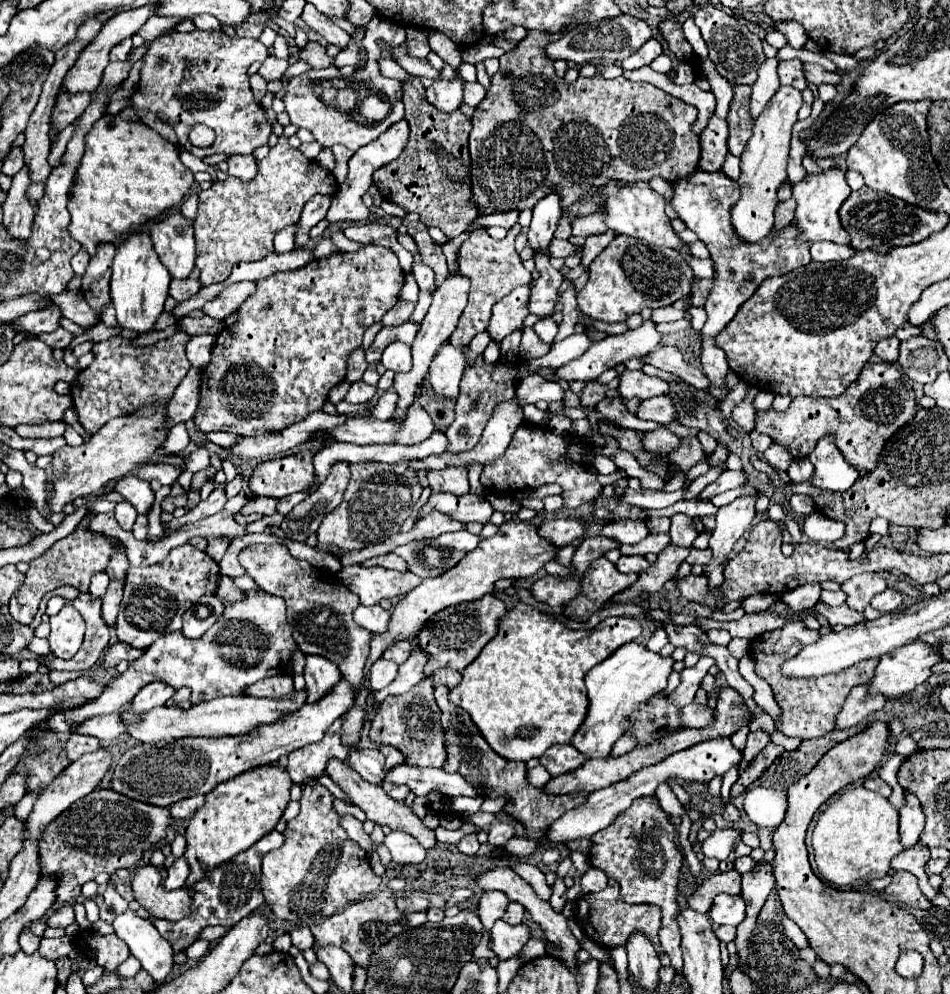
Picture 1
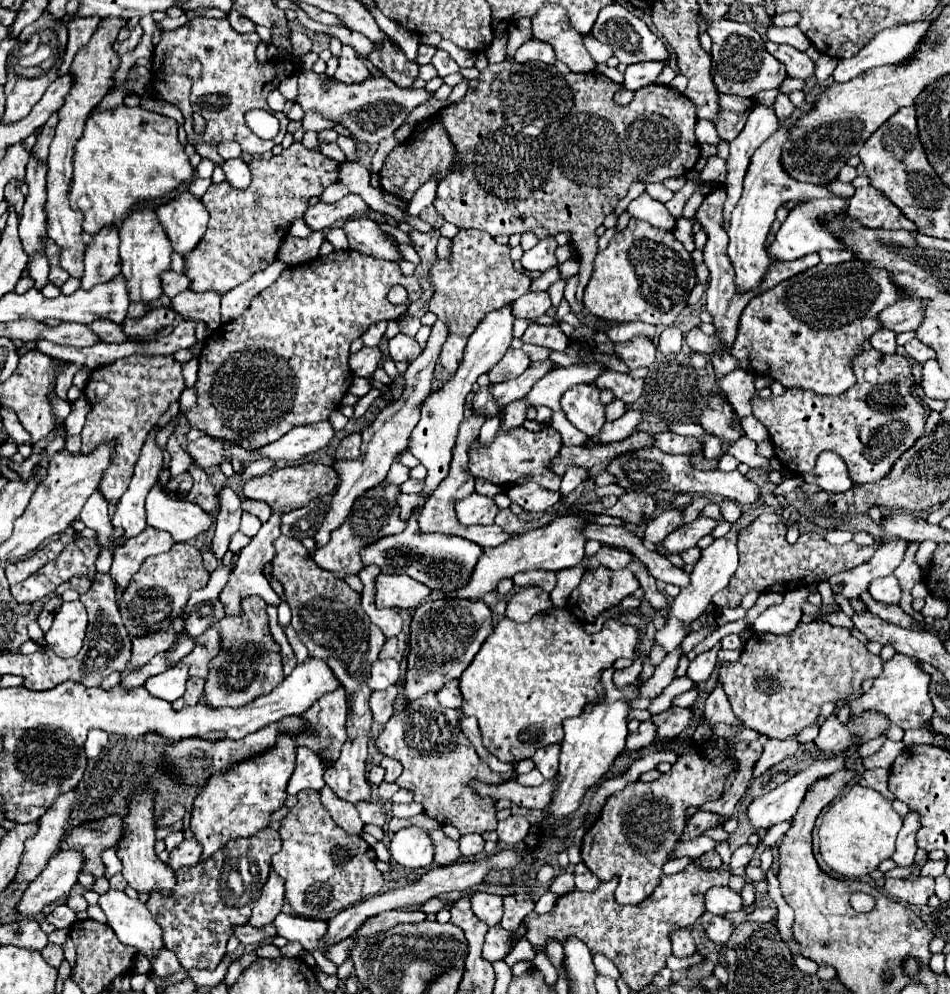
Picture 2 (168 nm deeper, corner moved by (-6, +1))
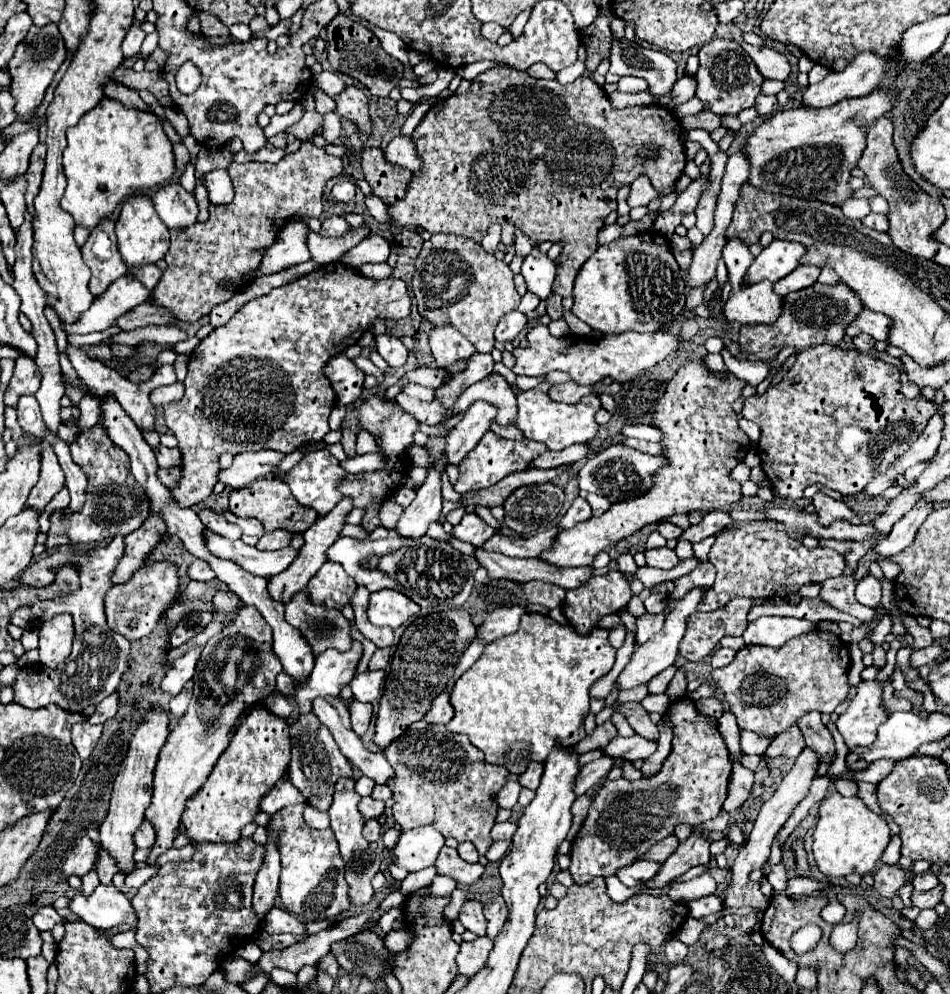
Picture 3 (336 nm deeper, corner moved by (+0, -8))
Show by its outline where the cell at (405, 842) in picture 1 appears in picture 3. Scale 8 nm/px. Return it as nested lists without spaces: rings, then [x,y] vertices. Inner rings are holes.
[[[416,827],[404,831],[392,851],[394,865],[406,869],[408,873],[432,867],[442,845],[444,837],[434,827]]]

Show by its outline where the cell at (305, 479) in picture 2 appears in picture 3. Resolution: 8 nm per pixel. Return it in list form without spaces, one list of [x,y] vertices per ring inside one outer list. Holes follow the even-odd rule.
[[[266,477],[250,483],[248,487],[232,491],[230,493],[230,511],[236,513],[238,517],[258,519],[266,531],[288,529],[294,533],[304,533],[318,517],[316,511],[312,511],[312,507],[300,507],[300,503],[296,503],[296,499],[292,499],[292,493],[288,491],[288,483],[278,481],[278,479],[266,479]]]

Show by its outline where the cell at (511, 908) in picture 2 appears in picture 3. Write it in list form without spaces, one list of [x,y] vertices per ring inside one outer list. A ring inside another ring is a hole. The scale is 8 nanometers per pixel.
[[[496,897],[488,903],[484,903],[484,915],[488,919],[488,931],[486,935],[490,939],[494,939],[502,927],[504,927],[504,919],[508,917],[508,907],[504,907],[504,899],[502,897]]]

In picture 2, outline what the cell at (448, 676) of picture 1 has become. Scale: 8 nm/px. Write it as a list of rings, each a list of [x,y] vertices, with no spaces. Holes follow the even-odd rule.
[[[446,682],[442,690],[438,690],[438,702],[442,708],[460,708],[462,706],[462,694],[458,688],[458,682]]]

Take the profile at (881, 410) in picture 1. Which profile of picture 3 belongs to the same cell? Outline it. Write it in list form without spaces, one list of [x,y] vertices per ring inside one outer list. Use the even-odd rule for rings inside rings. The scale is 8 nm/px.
[[[818,345],[802,351],[794,367],[776,387],[766,389],[762,397],[748,397],[742,415],[754,421],[762,431],[756,451],[766,477],[772,481],[772,491],[784,499],[800,499],[804,489],[814,483],[822,483],[842,495],[864,491],[876,475],[888,471],[888,467],[910,449],[934,411],[932,401],[922,397],[906,399],[902,395],[900,373],[894,365],[856,349],[848,351],[834,345]]]

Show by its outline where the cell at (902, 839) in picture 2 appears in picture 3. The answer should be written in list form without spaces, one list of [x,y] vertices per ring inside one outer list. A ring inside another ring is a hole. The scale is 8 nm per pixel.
[[[882,865],[874,873],[874,889],[882,897],[894,897],[896,891],[908,881],[908,871],[898,867],[898,865]]]

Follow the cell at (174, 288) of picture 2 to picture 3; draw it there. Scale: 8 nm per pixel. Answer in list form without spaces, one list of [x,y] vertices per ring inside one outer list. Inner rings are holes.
[[[148,265],[148,267],[144,267],[142,271],[140,271],[140,269],[136,271],[136,279],[138,279],[144,287],[148,287],[150,291],[156,289],[156,283],[160,281],[160,275],[162,275],[162,271],[160,271],[156,265]]]

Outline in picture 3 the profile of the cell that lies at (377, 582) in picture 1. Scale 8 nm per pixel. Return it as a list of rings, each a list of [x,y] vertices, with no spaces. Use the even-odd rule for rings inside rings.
[[[376,591],[370,595],[368,619],[378,627],[396,629],[418,611],[420,605],[398,591]]]

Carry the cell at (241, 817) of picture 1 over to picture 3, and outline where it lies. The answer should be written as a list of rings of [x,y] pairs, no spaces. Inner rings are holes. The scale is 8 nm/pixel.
[[[264,707],[252,709],[252,715],[244,719],[244,723],[238,727],[236,735],[232,737],[226,751],[216,761],[216,767],[212,769],[212,775],[208,775],[204,789],[200,789],[192,799],[188,799],[182,825],[186,827],[186,835],[194,843],[236,843],[240,841],[240,831],[254,821],[254,817],[260,811],[260,799],[280,781],[280,777],[286,775],[290,759],[290,735],[288,735],[288,721],[272,715]]]

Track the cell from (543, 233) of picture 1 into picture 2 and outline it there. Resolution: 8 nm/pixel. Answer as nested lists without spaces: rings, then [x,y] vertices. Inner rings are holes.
[[[546,238],[542,242],[538,242],[534,248],[530,248],[528,252],[522,254],[522,266],[526,270],[536,270],[536,272],[546,272],[554,266],[558,266],[554,250],[556,250],[556,242],[554,238]]]

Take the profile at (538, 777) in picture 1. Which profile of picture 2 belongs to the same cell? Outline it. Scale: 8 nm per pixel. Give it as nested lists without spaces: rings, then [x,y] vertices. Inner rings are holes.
[[[534,768],[532,772],[528,772],[528,774],[520,774],[517,778],[517,781],[520,784],[526,784],[526,786],[540,786],[545,778]]]

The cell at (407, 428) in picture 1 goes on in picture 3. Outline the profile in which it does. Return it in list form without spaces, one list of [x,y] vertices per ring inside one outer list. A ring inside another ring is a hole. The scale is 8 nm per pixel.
[[[248,451],[248,453],[240,453],[234,457],[232,467],[228,469],[220,469],[218,479],[232,487],[232,489],[240,489],[246,487],[248,483],[260,479],[260,477],[268,477],[272,473],[272,469],[284,459],[286,455],[280,455],[280,451]]]

